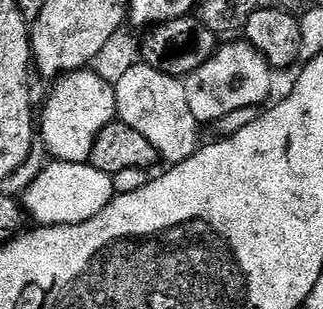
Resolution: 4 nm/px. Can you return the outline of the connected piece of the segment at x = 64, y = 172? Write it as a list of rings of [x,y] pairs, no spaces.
[[[48,161],[43,171],[35,174],[34,181],[23,194],[26,213],[38,225],[68,226],[84,223],[100,214],[114,198],[112,175],[101,172],[85,162]]]

